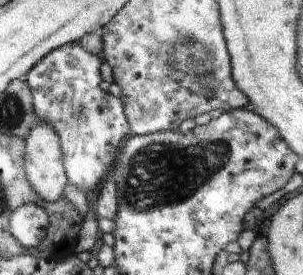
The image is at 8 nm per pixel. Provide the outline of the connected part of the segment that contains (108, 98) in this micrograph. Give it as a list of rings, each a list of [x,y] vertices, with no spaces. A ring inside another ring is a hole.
[[[80,42],[64,44],[63,46],[56,48],[55,51],[45,55],[44,58],[41,59],[40,62],[37,63],[36,66],[24,76],[23,80],[25,80],[25,82],[29,85],[29,88],[32,90],[32,105],[38,120],[45,121],[46,123],[52,125],[52,127],[56,129],[60,135],[60,144],[63,146],[64,163],[65,168],[67,169],[69,182],[86,192],[89,198],[91,198],[91,196],[94,195],[89,195],[89,190],[93,190],[95,186],[99,186],[99,182],[103,180],[103,176],[105,176],[105,172],[111,168],[111,164],[114,164],[115,166],[115,156],[113,156],[113,154],[120,154],[120,152],[123,151],[125,141],[127,141],[132,135],[132,129],[130,128],[126,112],[123,112],[123,101],[119,100],[119,98],[115,98],[114,95],[111,96],[111,94],[103,92],[103,90],[99,88],[99,82],[101,82],[101,76],[99,76],[99,66],[102,65],[103,61],[101,61],[97,56],[93,56],[93,54],[85,52],[85,50],[83,50],[83,46],[79,46],[79,43]]]

